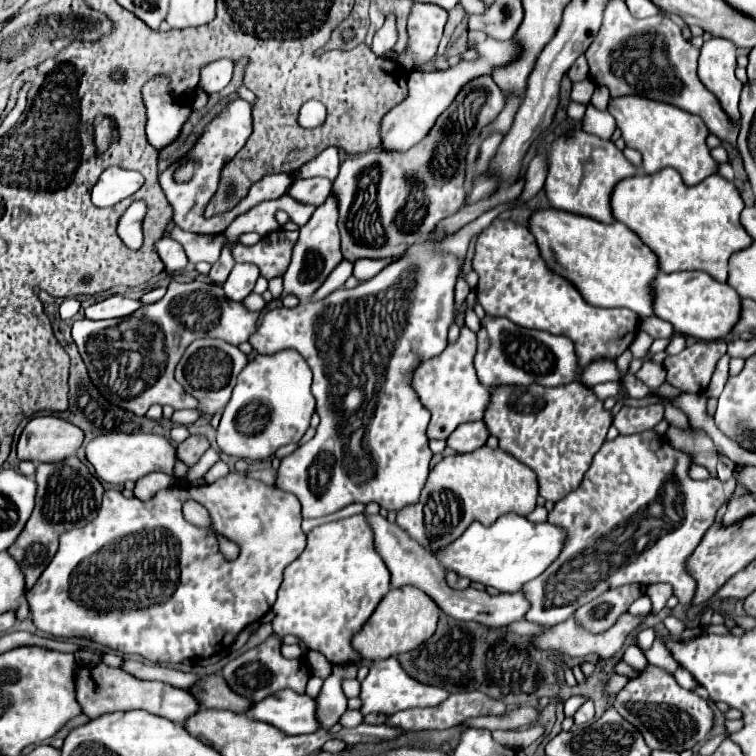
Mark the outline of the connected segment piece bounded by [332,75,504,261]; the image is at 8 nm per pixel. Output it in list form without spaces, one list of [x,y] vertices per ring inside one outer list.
[[[482,75],[478,79],[472,79],[470,83],[466,83],[466,87],[460,89],[454,103],[438,117],[428,137],[422,139],[410,151],[388,153],[382,149],[370,149],[362,155],[348,157],[340,165],[340,173],[332,187],[332,193],[338,197],[338,207],[340,207],[338,227],[344,239],[344,259],[358,261],[358,259],[384,259],[384,257],[402,255],[412,243],[416,243],[416,237],[418,239],[426,237],[442,219],[454,215],[464,205],[466,199],[462,187],[466,171],[464,163],[466,149],[472,143],[472,139],[480,135],[480,129],[498,117],[502,107],[504,107],[504,93],[490,79],[490,75]]]

